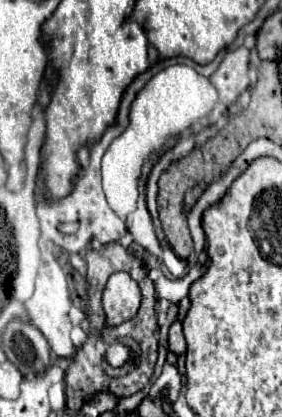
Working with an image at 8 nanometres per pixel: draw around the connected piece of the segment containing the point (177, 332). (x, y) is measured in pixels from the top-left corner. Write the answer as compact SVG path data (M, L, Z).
M175 321L169 329L169 351L173 351L175 355L183 355L185 353L185 337L183 337L183 327L181 321Z

